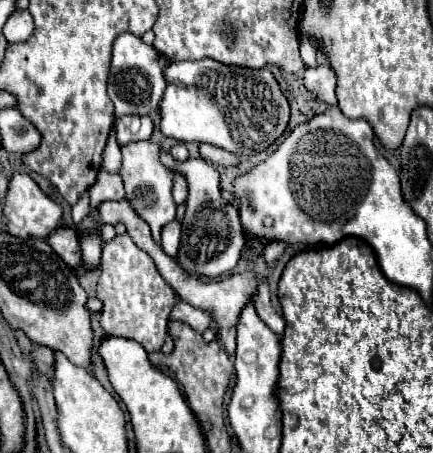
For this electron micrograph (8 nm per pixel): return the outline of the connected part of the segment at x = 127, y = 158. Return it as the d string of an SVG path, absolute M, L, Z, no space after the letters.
M153 142L127 144L121 148L121 154L123 154L121 178L125 184L125 192L129 194L127 200L131 202L131 206L135 206L137 214L143 216L155 242L160 245L161 230L163 226L175 219L175 208L177 208L171 196L171 170L163 168L163 164L159 162L159 146Z

